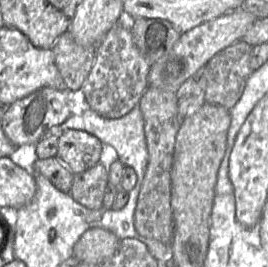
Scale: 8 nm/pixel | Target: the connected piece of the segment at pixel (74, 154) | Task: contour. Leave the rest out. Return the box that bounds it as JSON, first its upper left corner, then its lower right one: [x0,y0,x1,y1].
[56,129,102,174]

